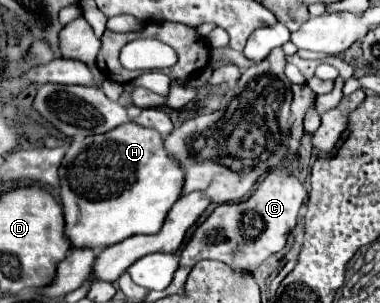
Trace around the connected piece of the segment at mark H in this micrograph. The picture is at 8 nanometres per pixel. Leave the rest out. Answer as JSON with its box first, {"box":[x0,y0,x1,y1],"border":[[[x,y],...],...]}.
{"box":[59,123,185,249],"border":[[[125,123],[115,131],[103,135],[91,135],[81,141],[71,141],[71,147],[59,167],[61,179],[61,203],[65,213],[65,233],[69,235],[73,247],[103,249],[115,245],[131,235],[155,233],[163,227],[163,221],[181,197],[185,173],[181,163],[167,153],[163,147],[163,137],[153,129],[141,127],[137,123]]]}

